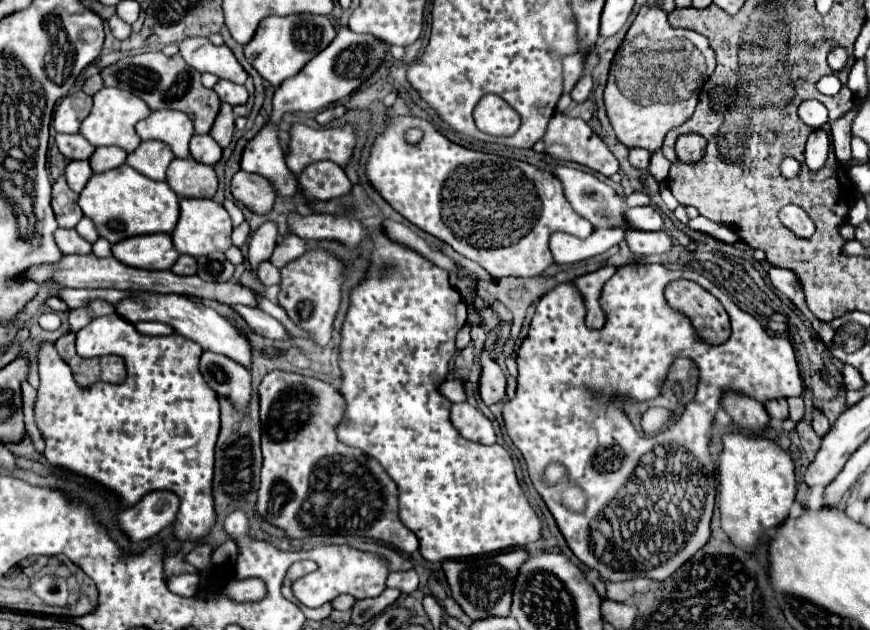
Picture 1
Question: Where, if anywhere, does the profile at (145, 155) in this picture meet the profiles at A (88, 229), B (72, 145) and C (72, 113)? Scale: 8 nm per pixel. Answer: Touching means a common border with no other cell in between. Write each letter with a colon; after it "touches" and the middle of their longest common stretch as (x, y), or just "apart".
A: apart
B: apart
C: apart

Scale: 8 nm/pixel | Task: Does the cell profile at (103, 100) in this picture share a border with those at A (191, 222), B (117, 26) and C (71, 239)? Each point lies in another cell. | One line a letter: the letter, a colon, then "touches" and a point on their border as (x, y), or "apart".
A: apart
B: apart
C: apart

